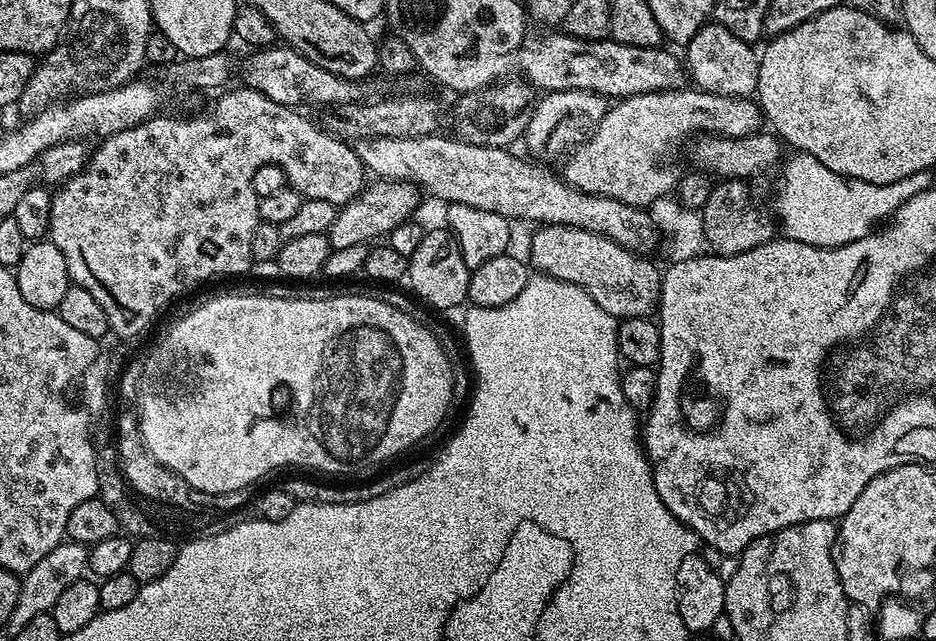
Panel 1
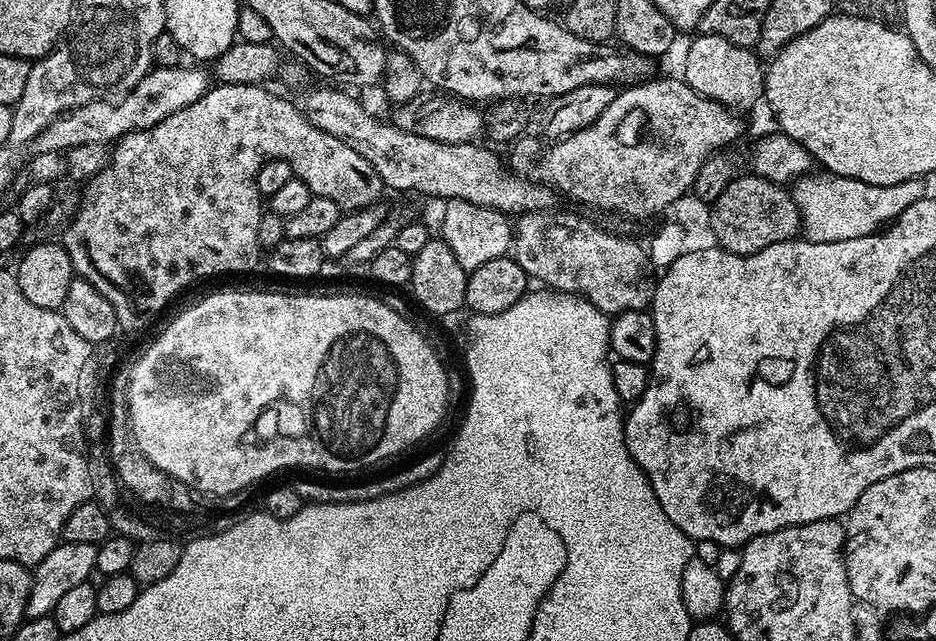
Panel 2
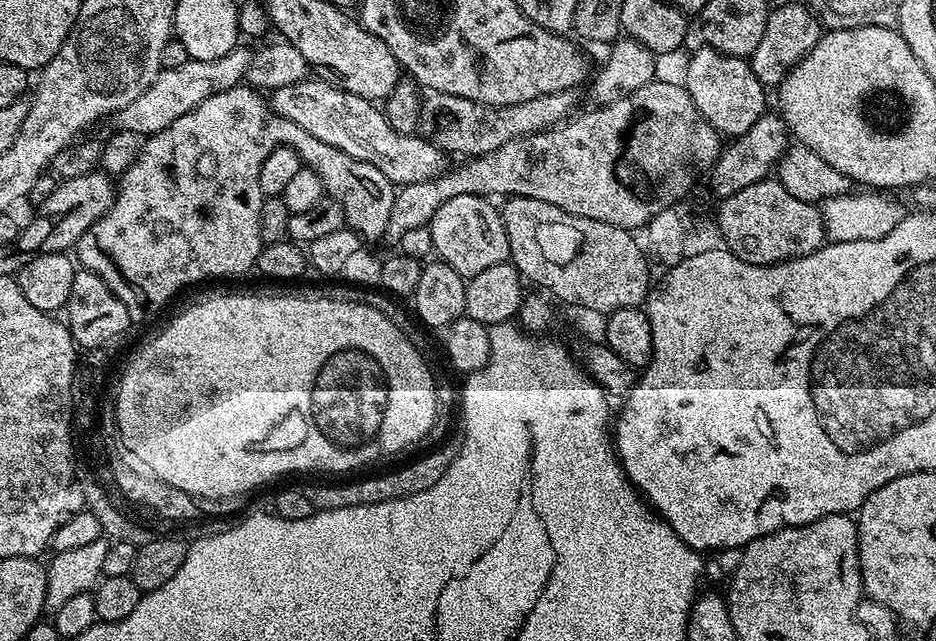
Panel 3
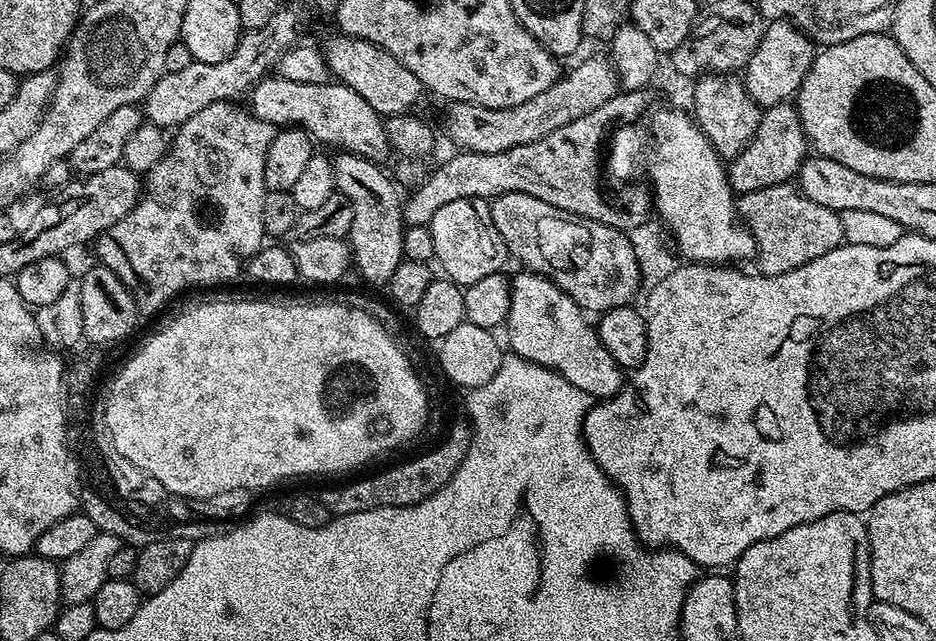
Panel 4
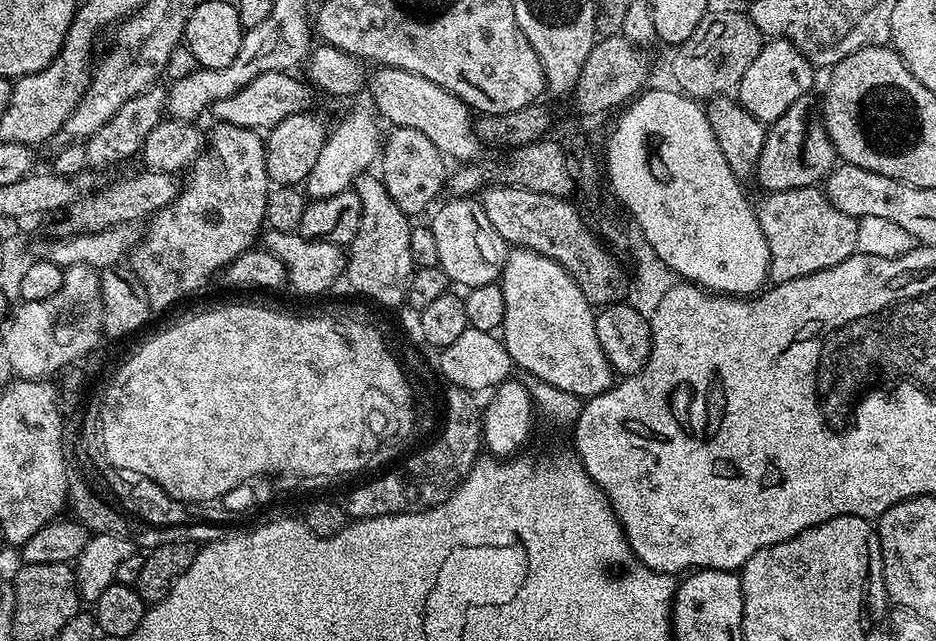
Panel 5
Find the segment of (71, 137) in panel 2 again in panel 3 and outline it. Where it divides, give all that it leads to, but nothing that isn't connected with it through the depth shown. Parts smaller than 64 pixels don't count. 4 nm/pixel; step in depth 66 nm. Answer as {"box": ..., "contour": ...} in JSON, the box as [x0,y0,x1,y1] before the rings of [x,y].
{"box":[115,46,253,138],"contour":[[[237,46],[230,50],[222,58],[213,60],[193,60],[189,58],[182,66],[173,68],[161,68],[160,73],[126,106],[121,112],[115,113],[116,128],[121,132],[133,132],[141,138],[147,138],[166,130],[170,122],[175,122],[177,118],[182,118],[182,114],[190,114],[198,102],[206,102],[214,94],[222,90],[230,90],[237,87],[247,77],[248,67],[252,61],[253,53],[247,52],[243,46]]]}

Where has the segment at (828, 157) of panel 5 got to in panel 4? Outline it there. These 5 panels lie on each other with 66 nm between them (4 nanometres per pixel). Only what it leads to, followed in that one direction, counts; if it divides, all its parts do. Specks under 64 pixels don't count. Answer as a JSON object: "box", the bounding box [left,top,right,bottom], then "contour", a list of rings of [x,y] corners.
{"box":[727,102,809,194],"contour":[[[785,102],[763,109],[754,138],[750,138],[746,150],[742,150],[742,154],[727,165],[728,181],[733,193],[743,194],[764,190],[766,186],[789,183],[799,173],[809,152],[808,136],[796,112],[795,103]]]}

